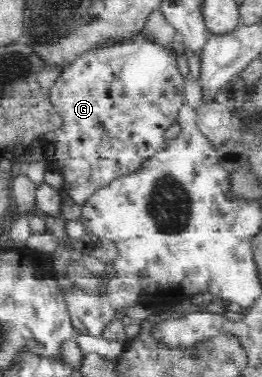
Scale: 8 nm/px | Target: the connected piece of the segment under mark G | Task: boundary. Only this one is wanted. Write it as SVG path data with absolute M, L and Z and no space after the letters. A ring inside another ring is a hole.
M140 36L116 46L87 50L75 57L52 85L51 104L62 117L62 124L41 140L42 156L50 172L60 172L64 177L61 190L68 191L80 206L99 188L122 174L134 172L146 158L154 156L167 145L164 132L177 122L179 111L187 103L184 80L177 61L170 49Z

